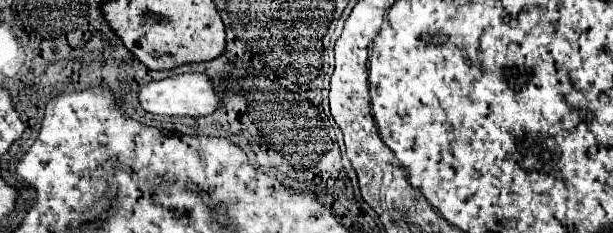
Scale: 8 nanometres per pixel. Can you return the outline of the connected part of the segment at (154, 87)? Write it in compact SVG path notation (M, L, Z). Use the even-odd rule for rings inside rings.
M185 73L185 75L173 75L161 81L151 81L149 85L141 87L139 91L139 103L145 111L157 113L157 115L183 115L183 117L203 117L217 111L217 107L223 105L221 93L215 93L215 87L207 75L199 73Z

